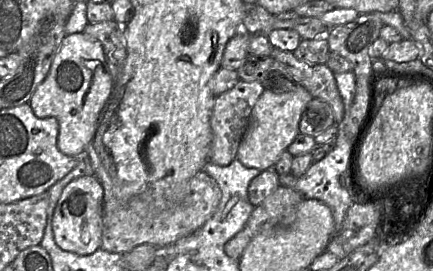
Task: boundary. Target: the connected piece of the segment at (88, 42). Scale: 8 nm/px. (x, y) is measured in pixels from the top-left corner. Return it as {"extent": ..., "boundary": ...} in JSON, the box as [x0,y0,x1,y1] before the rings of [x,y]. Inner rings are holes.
{"extent":[29,32,113,158],"boundary":[[[84,32],[74,33],[64,37],[47,77],[34,92],[29,105],[36,117],[58,120],[57,147],[63,154],[83,158],[112,90],[113,79],[102,44]]]}

